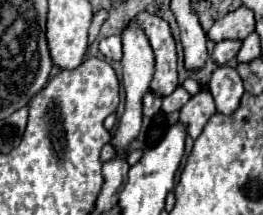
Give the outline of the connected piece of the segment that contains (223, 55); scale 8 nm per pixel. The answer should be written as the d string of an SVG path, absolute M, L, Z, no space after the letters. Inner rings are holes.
M239 39L221 41L213 49L213 59L215 59L217 65L225 65L225 63L229 63L229 61L233 61L237 57L239 49L241 49L241 41Z

